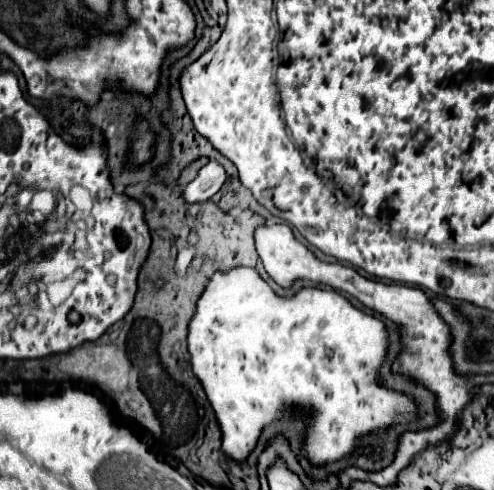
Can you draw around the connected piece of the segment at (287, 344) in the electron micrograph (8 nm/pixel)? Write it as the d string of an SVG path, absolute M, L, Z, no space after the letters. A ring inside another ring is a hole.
M238 265L216 271L196 301L186 341L192 373L206 391L222 433L222 451L238 463L244 463L250 457L262 431L280 421L288 407L298 407L302 411L292 417L304 421L302 449L312 467L324 467L350 455L364 455L370 461L380 461L384 457L384 447L360 441L368 435L380 437L396 425L418 421L416 401L380 381L378 367L386 363L390 345L386 325L378 317L356 309L334 289L302 287L298 293L278 295L252 267Z

